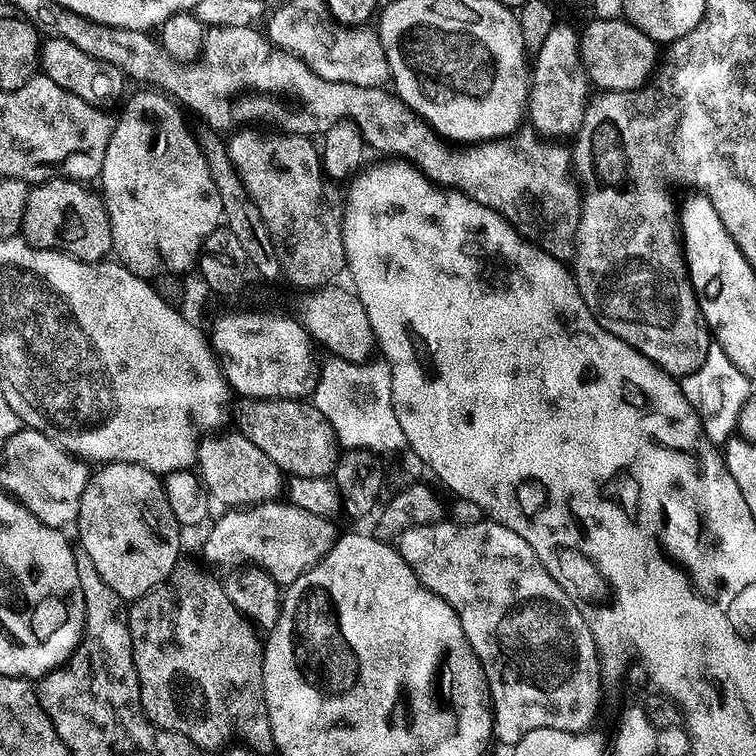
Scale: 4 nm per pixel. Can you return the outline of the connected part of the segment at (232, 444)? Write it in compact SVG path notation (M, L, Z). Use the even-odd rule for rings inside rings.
M234 430L226 433L210 434L203 438L196 454L198 474L209 495L228 508L252 507L279 499L284 490L284 474L280 468L242 433Z

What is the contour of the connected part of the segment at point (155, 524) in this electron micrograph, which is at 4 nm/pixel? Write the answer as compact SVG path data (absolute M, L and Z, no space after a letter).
M126 462L106 464L89 475L76 522L83 555L94 562L102 582L126 602L142 598L168 579L176 564L181 563L182 529L166 500L163 479L142 466Z

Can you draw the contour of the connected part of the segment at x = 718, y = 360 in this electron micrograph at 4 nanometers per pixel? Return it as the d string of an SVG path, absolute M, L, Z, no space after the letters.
M712 342L706 350L702 366L680 380L680 389L686 402L694 406L705 438L712 444L723 446L737 431L736 419L740 417L740 411L748 397L753 395L754 384L746 374L742 374L742 370L738 370L738 366L734 366L734 362L730 362L730 358L726 358L726 350Z

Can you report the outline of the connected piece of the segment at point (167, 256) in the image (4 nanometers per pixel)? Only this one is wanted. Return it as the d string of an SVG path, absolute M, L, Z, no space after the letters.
M142 91L146 92L136 92L132 97L129 95L123 101L125 104L120 117L115 117L110 142L106 146L106 158L102 158L98 188L110 218L112 242L115 255L120 255L117 256L119 263L135 276L145 278L162 276L166 269L172 274L183 274L191 264L193 267L199 261L204 239L221 227L222 202L197 133L188 129L180 113L181 105L163 91Z

